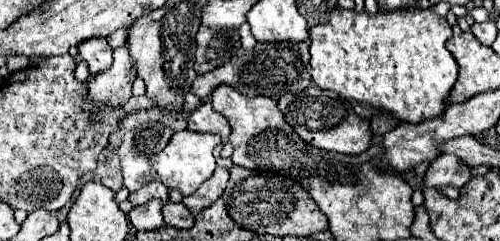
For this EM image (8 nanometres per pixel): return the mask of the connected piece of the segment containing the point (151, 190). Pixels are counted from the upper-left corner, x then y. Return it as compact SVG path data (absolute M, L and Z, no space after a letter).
M153 180L149 182L147 186L143 186L141 190L129 194L129 202L133 206L139 206L139 204L145 204L149 202L151 198L159 198L159 200L169 200L169 190L163 186L161 180Z

